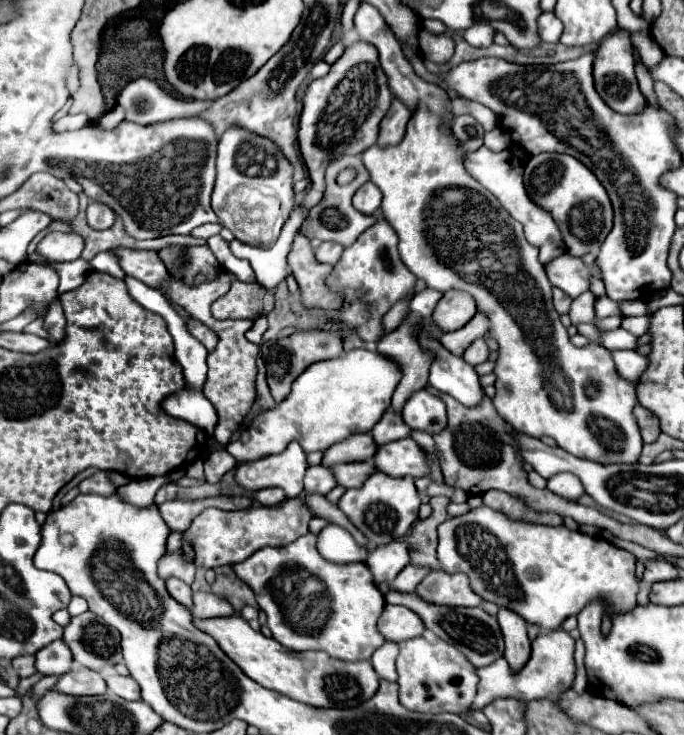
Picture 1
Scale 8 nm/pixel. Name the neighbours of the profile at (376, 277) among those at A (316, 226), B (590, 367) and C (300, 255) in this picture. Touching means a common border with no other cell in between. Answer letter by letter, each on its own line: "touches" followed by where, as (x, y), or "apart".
A: touches (363, 232)
B: touches (397, 247)
C: touches (332, 290)

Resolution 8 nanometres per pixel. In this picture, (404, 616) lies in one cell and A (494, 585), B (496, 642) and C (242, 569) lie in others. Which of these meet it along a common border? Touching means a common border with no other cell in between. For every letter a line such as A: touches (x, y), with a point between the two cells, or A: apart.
A: apart
B: touches (410, 609)
C: touches (377, 623)

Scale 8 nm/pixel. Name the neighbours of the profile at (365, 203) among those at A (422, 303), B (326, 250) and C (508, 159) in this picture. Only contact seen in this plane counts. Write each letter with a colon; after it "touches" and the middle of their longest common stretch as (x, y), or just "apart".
A: apart
B: apart
C: apart

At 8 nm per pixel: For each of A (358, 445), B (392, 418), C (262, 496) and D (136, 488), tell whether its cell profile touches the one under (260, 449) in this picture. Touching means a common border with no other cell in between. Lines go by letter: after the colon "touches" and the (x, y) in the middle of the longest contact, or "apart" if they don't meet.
A: touches (346, 438)
B: touches (380, 418)
C: apart
D: apart

